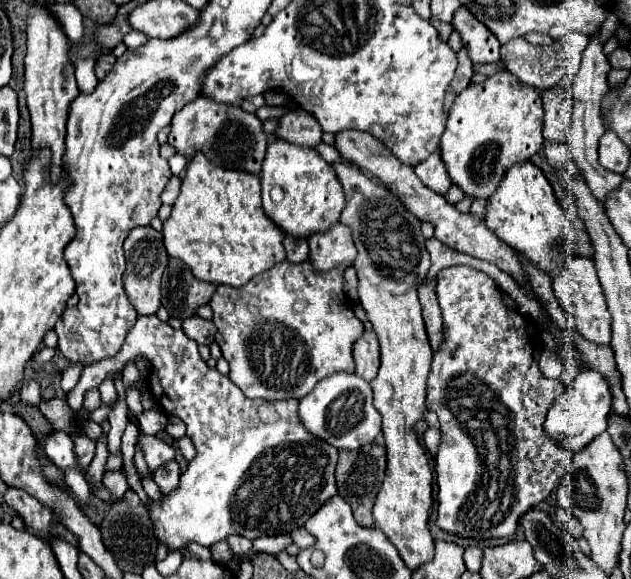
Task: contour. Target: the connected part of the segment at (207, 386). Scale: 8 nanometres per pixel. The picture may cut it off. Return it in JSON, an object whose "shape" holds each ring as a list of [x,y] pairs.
{"shape":[[[156,315],[138,317],[136,325],[128,333],[122,349],[112,359],[100,359],[84,367],[84,373],[66,397],[68,405],[82,407],[84,393],[90,387],[100,387],[100,383],[110,377],[116,379],[122,375],[126,363],[136,363],[136,359],[150,361],[150,393],[162,405],[166,415],[174,415],[186,425],[186,435],[196,447],[196,457],[188,463],[188,469],[180,475],[176,491],[162,495],[160,501],[150,499],[146,509],[154,523],[154,535],[158,543],[164,543],[168,551],[184,551],[188,543],[198,543],[202,547],[212,547],[218,541],[224,541],[228,535],[244,535],[256,539],[262,535],[284,535],[292,533],[296,527],[302,527],[308,517],[312,517],[320,505],[336,495],[336,459],[338,449],[312,437],[298,419],[298,401],[272,401],[248,399],[242,391],[216,369],[210,369],[198,355],[198,345],[184,335],[184,331],[172,329],[168,323],[162,323]]]}

